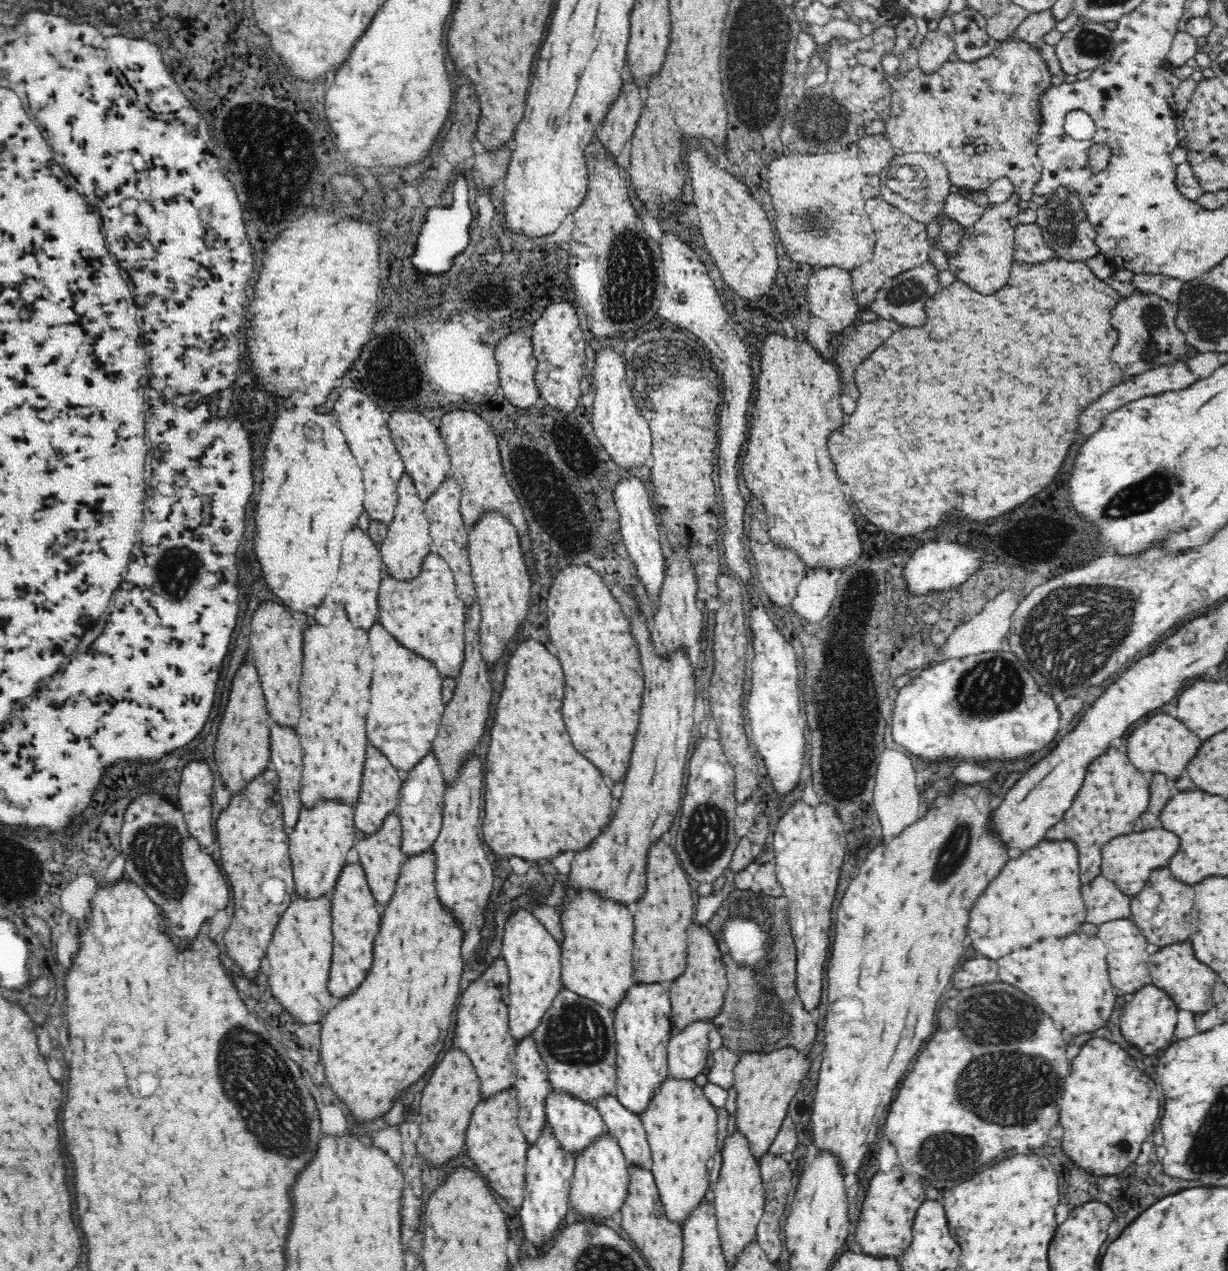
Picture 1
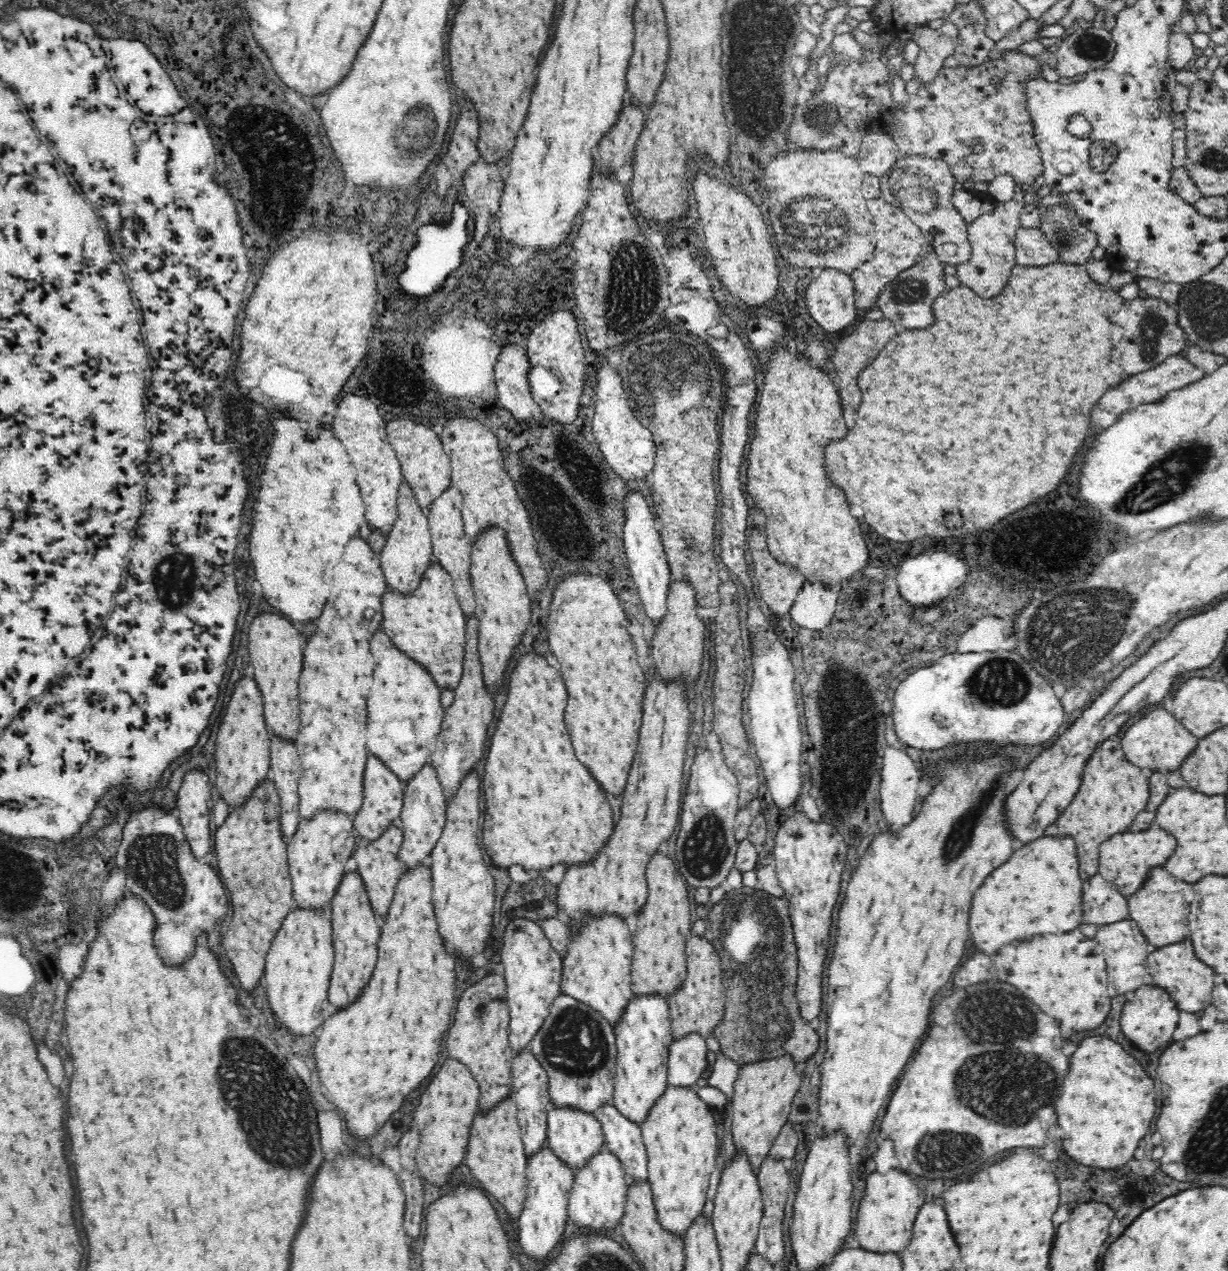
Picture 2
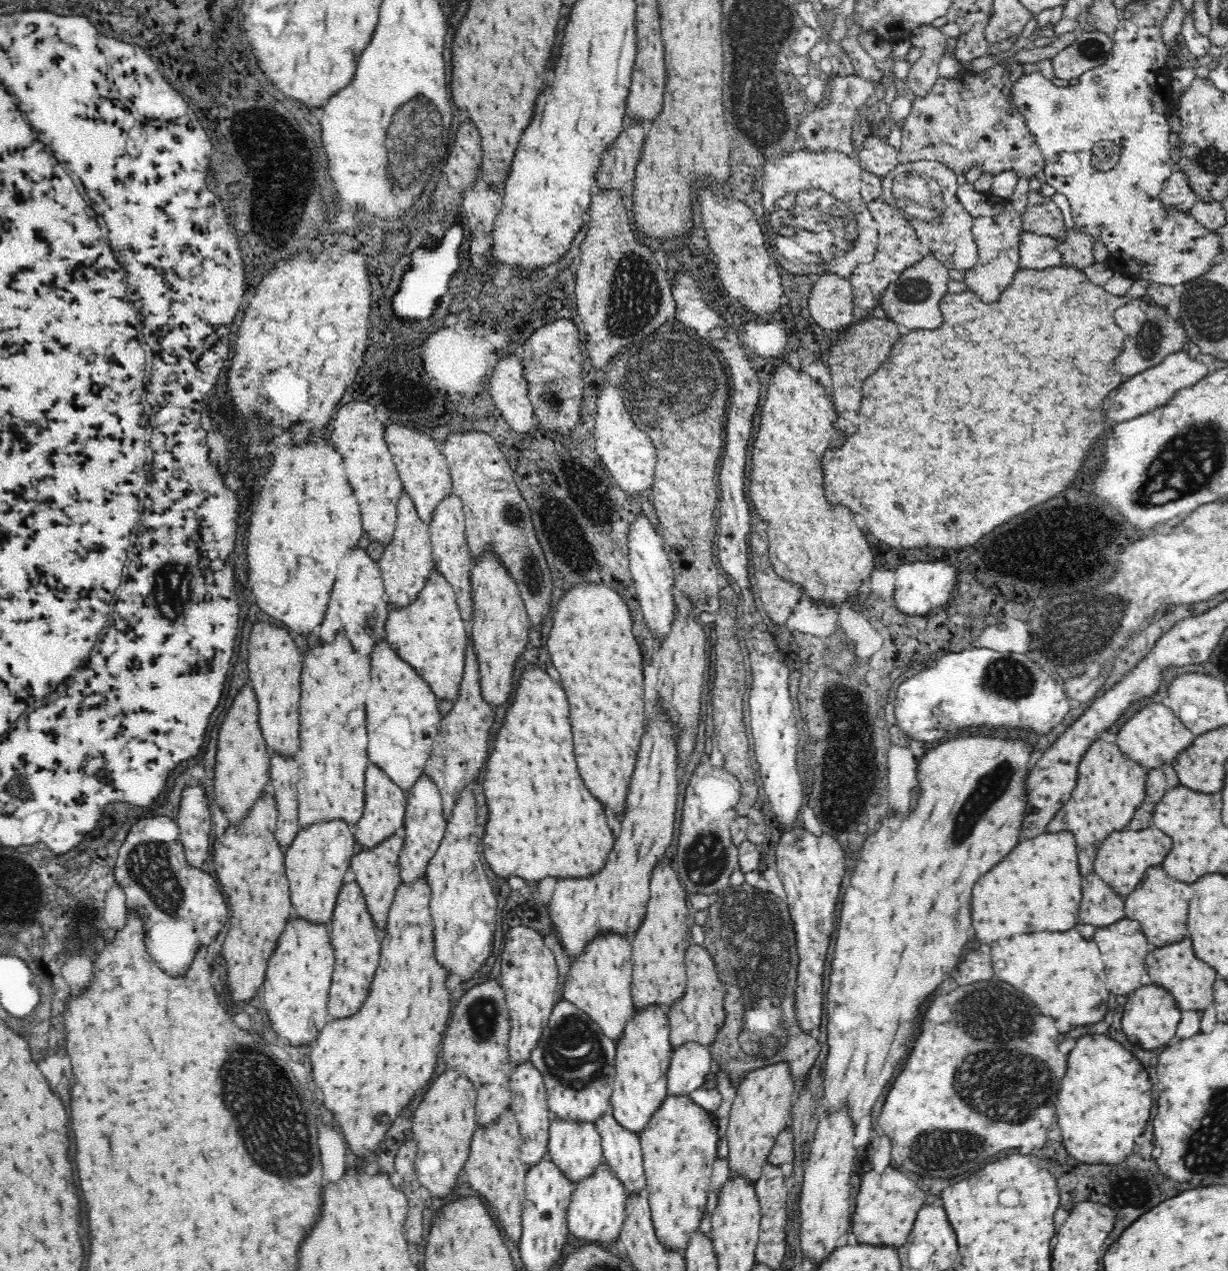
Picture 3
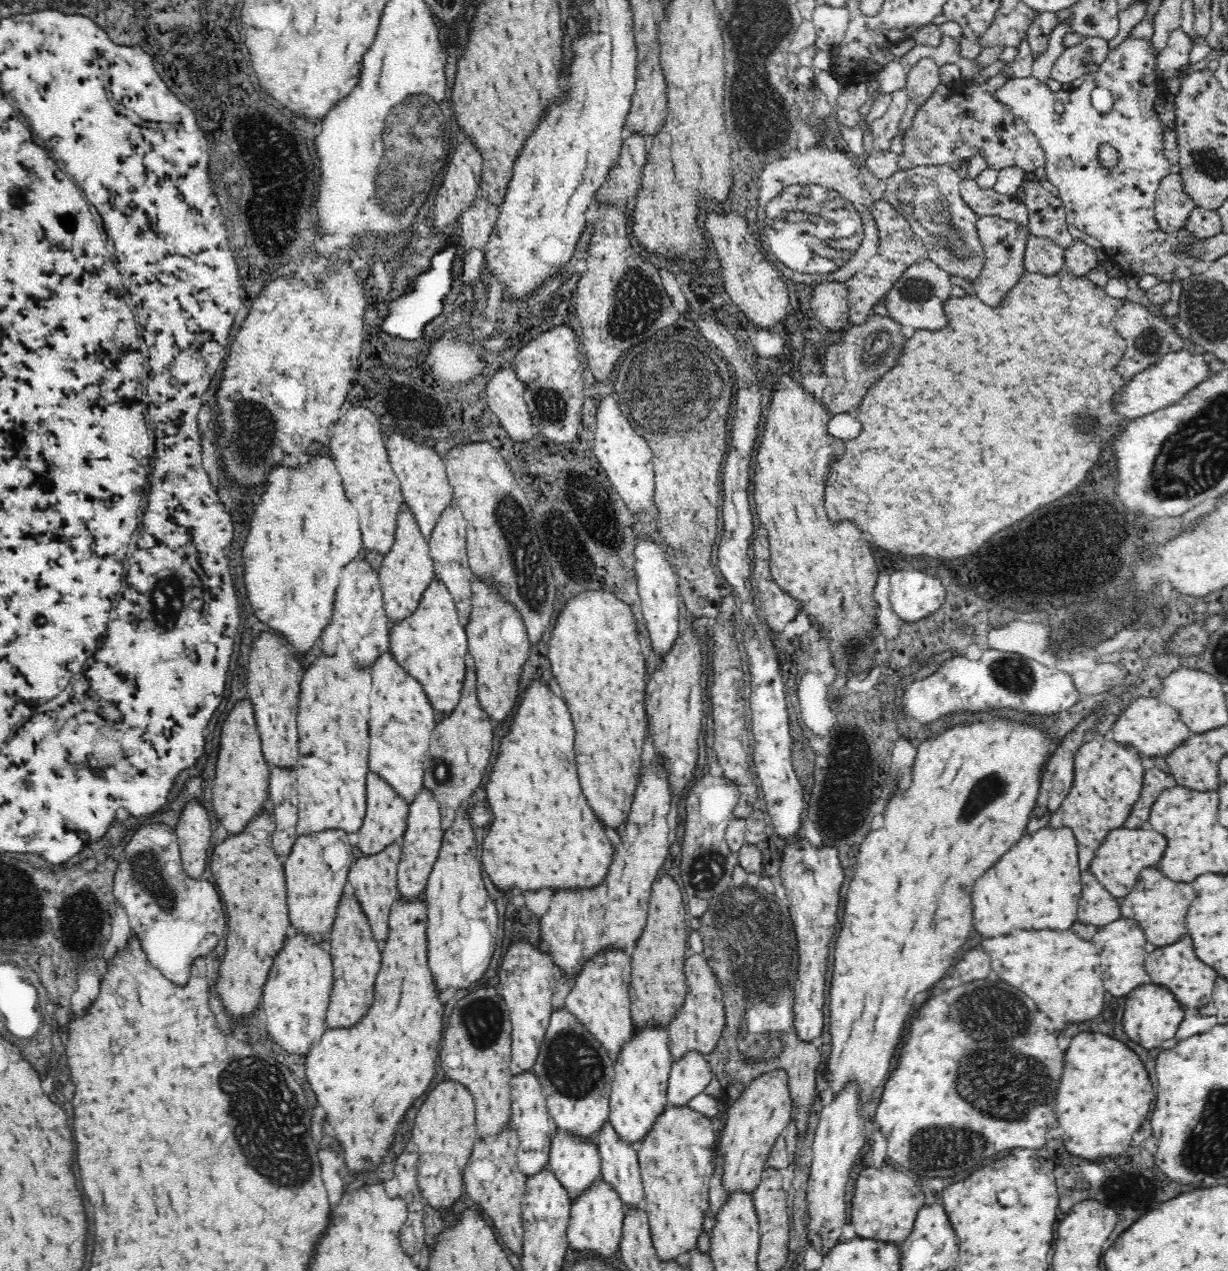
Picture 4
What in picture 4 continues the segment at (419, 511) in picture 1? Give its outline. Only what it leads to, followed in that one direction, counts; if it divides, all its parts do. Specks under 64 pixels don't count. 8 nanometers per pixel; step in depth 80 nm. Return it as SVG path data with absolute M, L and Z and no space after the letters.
M406 502L400 503L395 537L391 547L390 552L383 556L380 568L377 570L384 595L384 609L386 609L390 624L408 616L417 607L424 589L435 576L429 540L426 539L426 535L415 520L415 514Z

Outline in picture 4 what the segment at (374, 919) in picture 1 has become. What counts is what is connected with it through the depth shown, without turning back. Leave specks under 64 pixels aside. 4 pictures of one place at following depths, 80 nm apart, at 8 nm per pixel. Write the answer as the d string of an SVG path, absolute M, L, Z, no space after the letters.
M342 894L337 904L336 918L329 930L327 949L330 951L333 962L333 982L327 1008L328 1027L339 1027L352 1024L352 1020L360 1020L364 1012L368 1010L368 1004L372 1004L372 984L380 970L380 948L378 941L372 933L370 921L358 895Z

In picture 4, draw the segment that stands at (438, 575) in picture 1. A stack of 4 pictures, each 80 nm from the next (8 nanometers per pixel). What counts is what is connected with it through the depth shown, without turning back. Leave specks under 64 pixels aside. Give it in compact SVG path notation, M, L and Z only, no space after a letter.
M434 576L424 589L417 607L390 628L390 650L402 667L419 680L434 709L448 716L461 697L468 652L467 633L460 623L458 609L448 585Z

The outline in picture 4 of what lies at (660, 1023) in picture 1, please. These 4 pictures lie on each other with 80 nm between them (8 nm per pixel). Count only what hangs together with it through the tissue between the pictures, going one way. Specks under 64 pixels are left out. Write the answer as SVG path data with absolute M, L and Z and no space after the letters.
M657 1024L634 1026L629 1039L621 1046L615 1058L615 1078L609 1097L608 1118L622 1139L638 1144L648 1132L653 1120L665 1109L672 1061L666 1026Z

